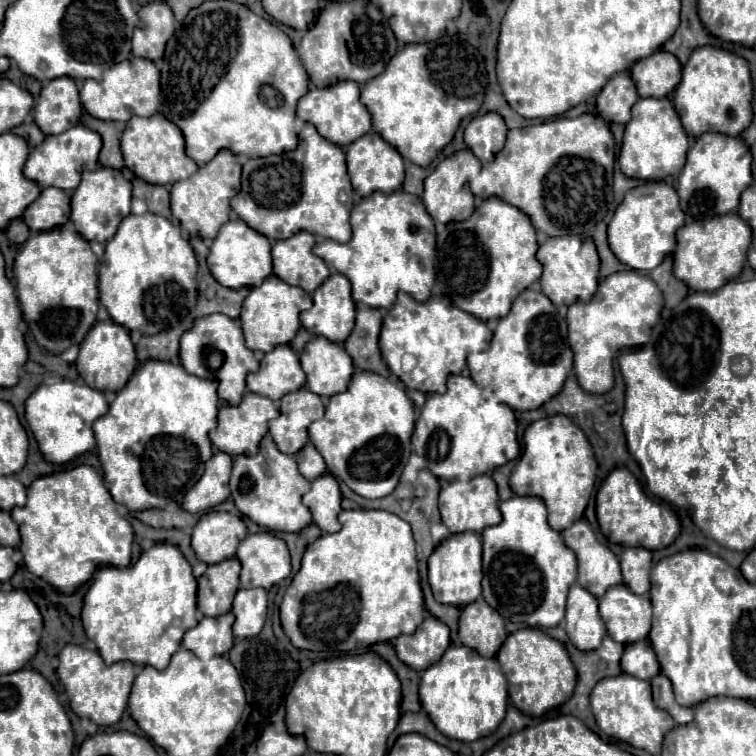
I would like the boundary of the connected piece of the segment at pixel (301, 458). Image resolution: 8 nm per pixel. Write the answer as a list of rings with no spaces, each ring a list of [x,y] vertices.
[[[306,443],[294,457],[296,457],[296,463],[298,463],[298,471],[308,481],[312,481],[312,479],[316,479],[316,477],[326,473],[324,457],[316,451],[316,447],[312,447],[312,443]]]

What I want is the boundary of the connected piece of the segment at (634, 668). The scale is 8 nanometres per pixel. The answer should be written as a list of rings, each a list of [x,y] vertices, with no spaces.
[[[648,639],[626,645],[620,667],[624,673],[636,675],[638,679],[652,679],[660,673],[660,663],[658,663],[656,653],[652,651],[652,645],[648,643]]]

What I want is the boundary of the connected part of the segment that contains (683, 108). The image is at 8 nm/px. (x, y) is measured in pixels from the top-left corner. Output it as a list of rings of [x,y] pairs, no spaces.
[[[698,47],[690,55],[682,71],[682,81],[674,93],[674,107],[688,135],[702,135],[704,131],[722,131],[726,135],[740,135],[752,123],[752,79],[748,61],[736,53],[718,47]]]

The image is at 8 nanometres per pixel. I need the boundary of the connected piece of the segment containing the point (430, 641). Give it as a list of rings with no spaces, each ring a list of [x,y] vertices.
[[[426,617],[412,635],[400,635],[394,641],[398,659],[416,671],[428,669],[450,645],[450,629],[436,617]]]

